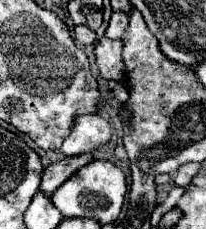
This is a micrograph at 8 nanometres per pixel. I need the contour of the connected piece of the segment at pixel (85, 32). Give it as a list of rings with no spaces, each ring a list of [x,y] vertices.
[[[80,25],[80,27],[74,29],[74,39],[82,45],[92,45],[92,43],[96,43],[96,33],[90,27]]]

